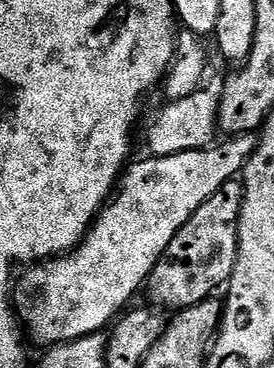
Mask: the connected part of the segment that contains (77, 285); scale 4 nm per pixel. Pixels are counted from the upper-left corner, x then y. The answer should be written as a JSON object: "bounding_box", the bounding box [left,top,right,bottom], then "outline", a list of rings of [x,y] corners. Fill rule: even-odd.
{"bounding_box":[18,134,258,346],"outline":[[[245,134],[243,136],[232,136],[225,139],[221,148],[217,146],[209,146],[207,148],[193,148],[191,152],[179,152],[173,156],[153,156],[149,155],[148,160],[140,160],[129,163],[125,167],[123,176],[118,181],[118,191],[115,193],[114,199],[105,207],[104,211],[96,217],[91,228],[88,229],[88,235],[80,241],[79,248],[75,249],[71,254],[65,254],[59,258],[45,260],[39,265],[40,268],[40,293],[35,296],[32,292],[24,292],[20,296],[20,304],[18,300],[18,316],[22,321],[23,327],[26,329],[27,335],[37,340],[43,346],[51,346],[53,344],[65,344],[71,340],[77,340],[83,336],[89,336],[95,332],[104,332],[121,315],[120,308],[127,309],[133,303],[132,295],[136,291],[145,287],[146,281],[152,272],[152,268],[162,258],[163,252],[170,246],[170,242],[174,241],[175,234],[180,228],[186,226],[187,220],[194,214],[196,210],[212,195],[216,195],[222,190],[222,186],[228,180],[235,180],[244,171],[245,164],[254,154],[256,145],[258,143],[257,137],[252,134]]]}

